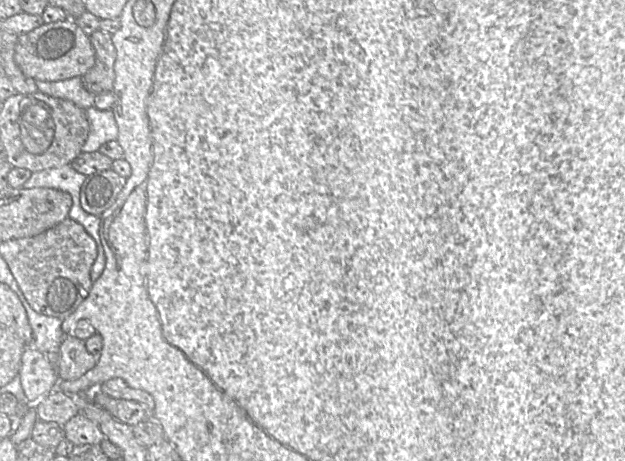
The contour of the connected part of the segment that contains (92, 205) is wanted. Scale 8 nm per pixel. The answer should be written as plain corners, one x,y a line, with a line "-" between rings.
112,169
87,176
80,190
82,209
100,217
115,202
126,180

